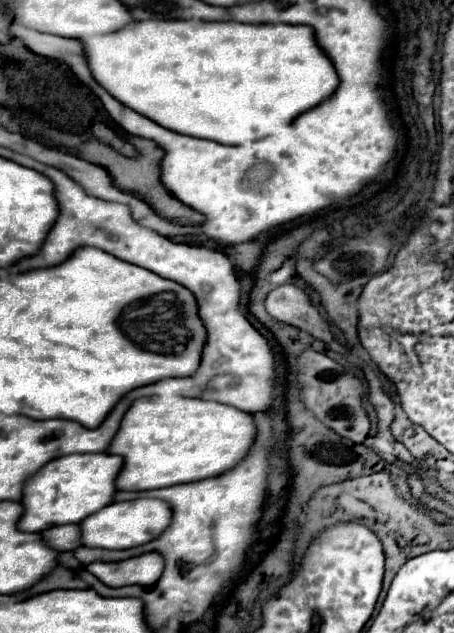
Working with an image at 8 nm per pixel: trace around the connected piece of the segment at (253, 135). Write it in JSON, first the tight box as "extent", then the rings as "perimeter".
{"extent":[82,20,338,146],"perimeter":[[[144,20],[134,24],[134,28],[122,28],[122,32],[114,32],[114,36],[90,36],[82,40],[86,44],[86,56],[90,56],[90,70],[94,78],[116,98],[136,112],[142,112],[150,116],[150,120],[160,122],[164,128],[214,140],[220,144],[232,144],[240,146],[246,142],[260,140],[264,136],[276,134],[282,126],[290,126],[300,114],[316,108],[324,100],[328,100],[336,90],[338,90],[338,72],[334,68],[334,62],[330,56],[320,48],[316,42],[316,32],[310,26],[284,26],[284,24],[240,24],[240,22],[202,22],[202,20],[170,20],[170,22],[154,22],[154,20]]]}

